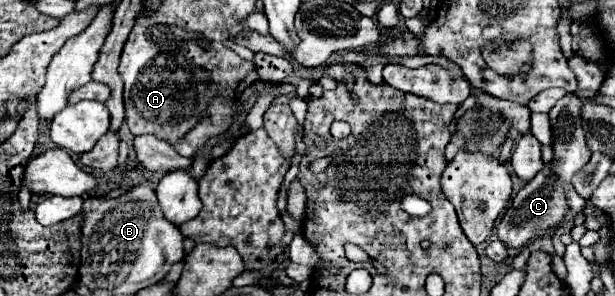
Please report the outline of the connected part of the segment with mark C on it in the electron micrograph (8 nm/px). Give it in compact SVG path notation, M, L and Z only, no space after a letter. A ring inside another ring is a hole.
M564 95L552 109L550 109L550 121L554 131L554 161L546 165L512 201L512 205L506 209L500 225L498 225L498 237L502 243L506 243L512 249L520 249L534 239L546 235L546 231L552 231L560 225L560 221L566 217L568 211L568 199L564 197L564 185L572 181L572 175L582 169L590 159L590 149L586 147L582 119L580 119L580 99L576 95Z

